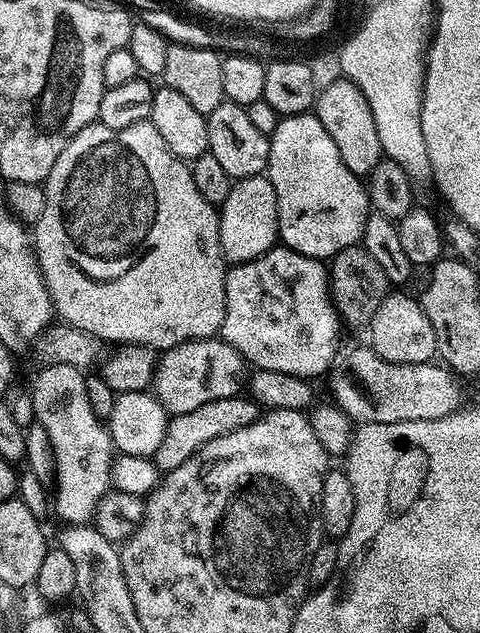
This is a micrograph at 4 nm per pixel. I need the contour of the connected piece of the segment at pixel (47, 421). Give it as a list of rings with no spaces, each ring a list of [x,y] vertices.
[[[44,364],[44,369],[35,377],[29,389],[33,399],[33,411],[38,425],[45,427],[49,434],[49,443],[53,443],[53,459],[55,473],[53,476],[53,513],[68,526],[85,525],[94,518],[102,499],[113,485],[113,462],[117,456],[115,445],[111,441],[111,433],[107,430],[104,418],[99,417],[89,407],[89,395],[85,391],[87,377],[72,365]]]

